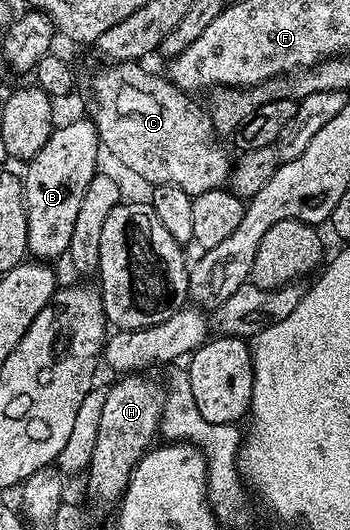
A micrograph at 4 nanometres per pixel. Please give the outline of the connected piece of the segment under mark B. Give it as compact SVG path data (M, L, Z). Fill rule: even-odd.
M82 120L52 128L45 147L41 147L41 151L37 151L37 155L26 162L27 173L22 174L27 251L40 263L54 262L54 257L62 258L66 254L69 239L73 239L77 211L81 211L81 199L85 199L85 191L97 172L95 160L101 154L99 136L91 120Z

